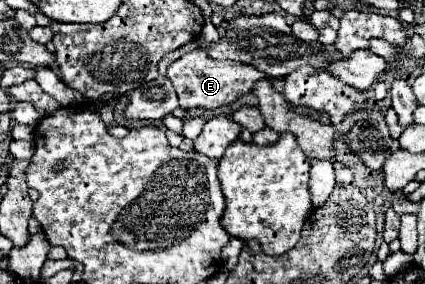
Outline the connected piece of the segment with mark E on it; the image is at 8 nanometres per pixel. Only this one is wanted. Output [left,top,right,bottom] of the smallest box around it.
[168,48,268,110]

